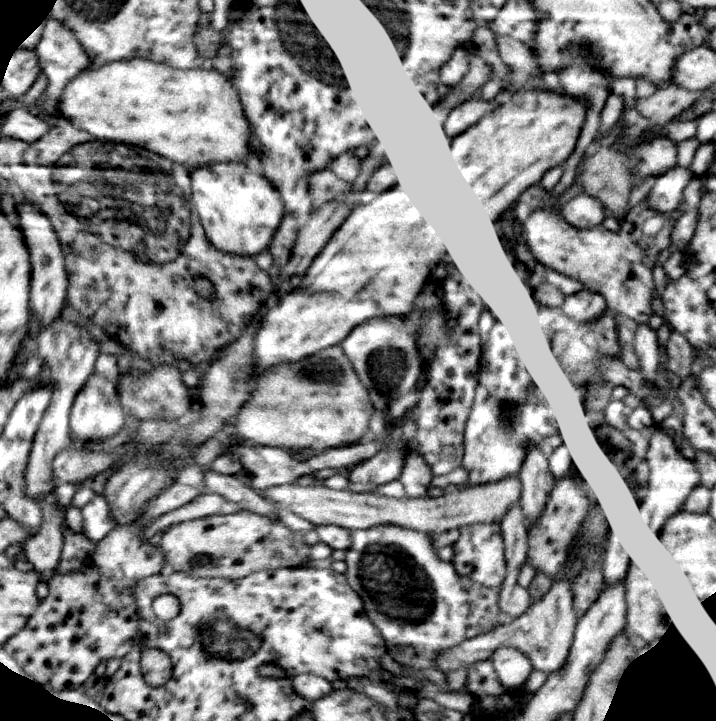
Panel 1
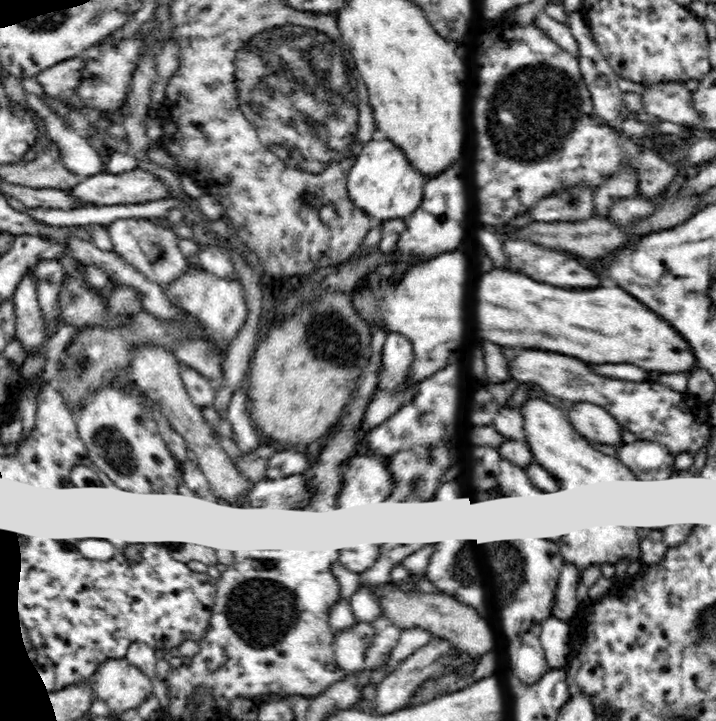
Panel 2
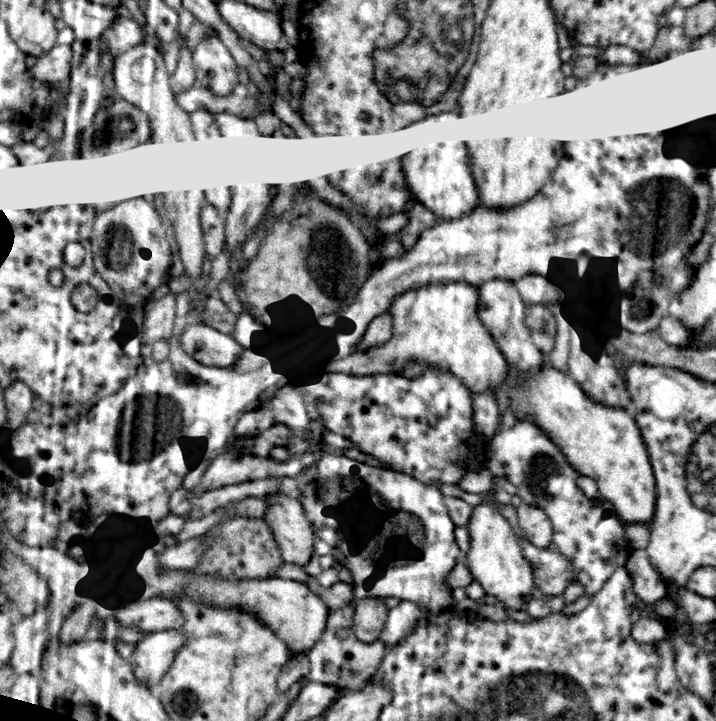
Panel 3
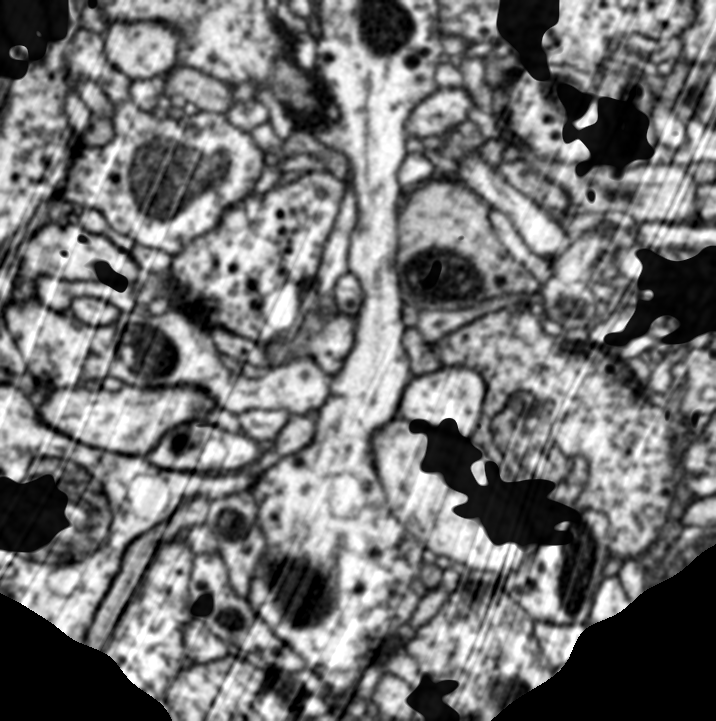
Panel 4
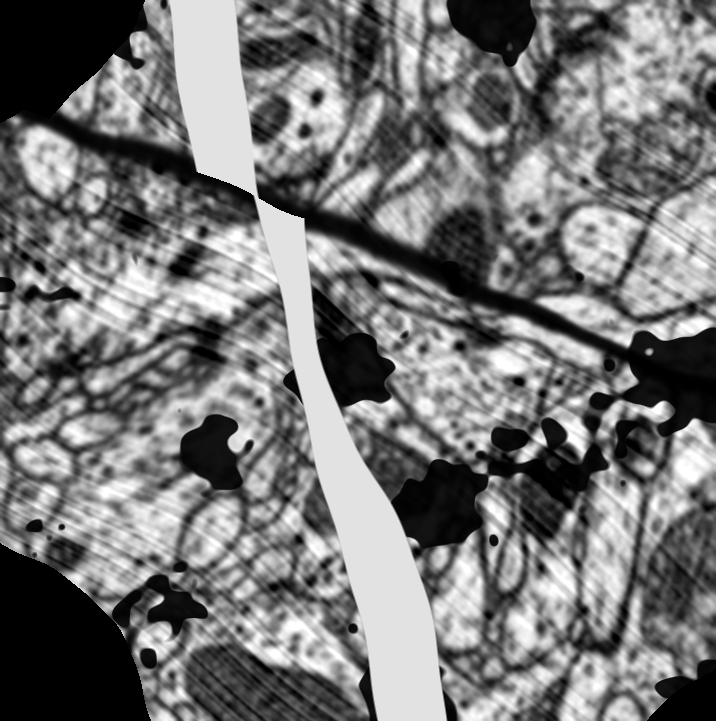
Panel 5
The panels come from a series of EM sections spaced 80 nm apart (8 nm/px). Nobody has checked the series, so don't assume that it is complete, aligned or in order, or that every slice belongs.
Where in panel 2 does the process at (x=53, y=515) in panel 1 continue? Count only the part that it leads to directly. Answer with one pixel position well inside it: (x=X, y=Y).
(x=0, y=328)

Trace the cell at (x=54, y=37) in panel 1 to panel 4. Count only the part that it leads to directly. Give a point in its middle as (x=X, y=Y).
(x=562, y=580)

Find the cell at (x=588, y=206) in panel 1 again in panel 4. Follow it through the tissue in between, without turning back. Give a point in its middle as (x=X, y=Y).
(x=95, y=311)

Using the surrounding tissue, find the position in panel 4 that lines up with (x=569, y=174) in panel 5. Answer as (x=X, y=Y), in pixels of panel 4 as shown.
(x=513, y=370)

